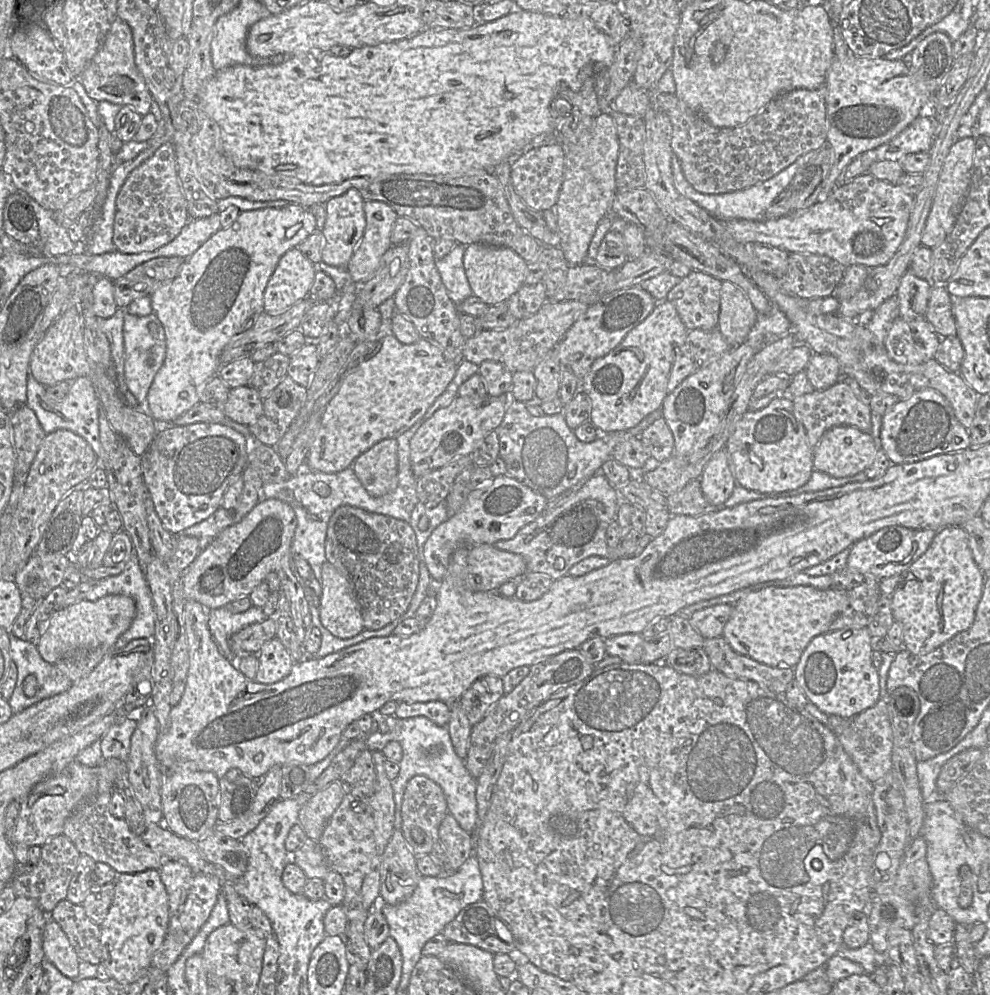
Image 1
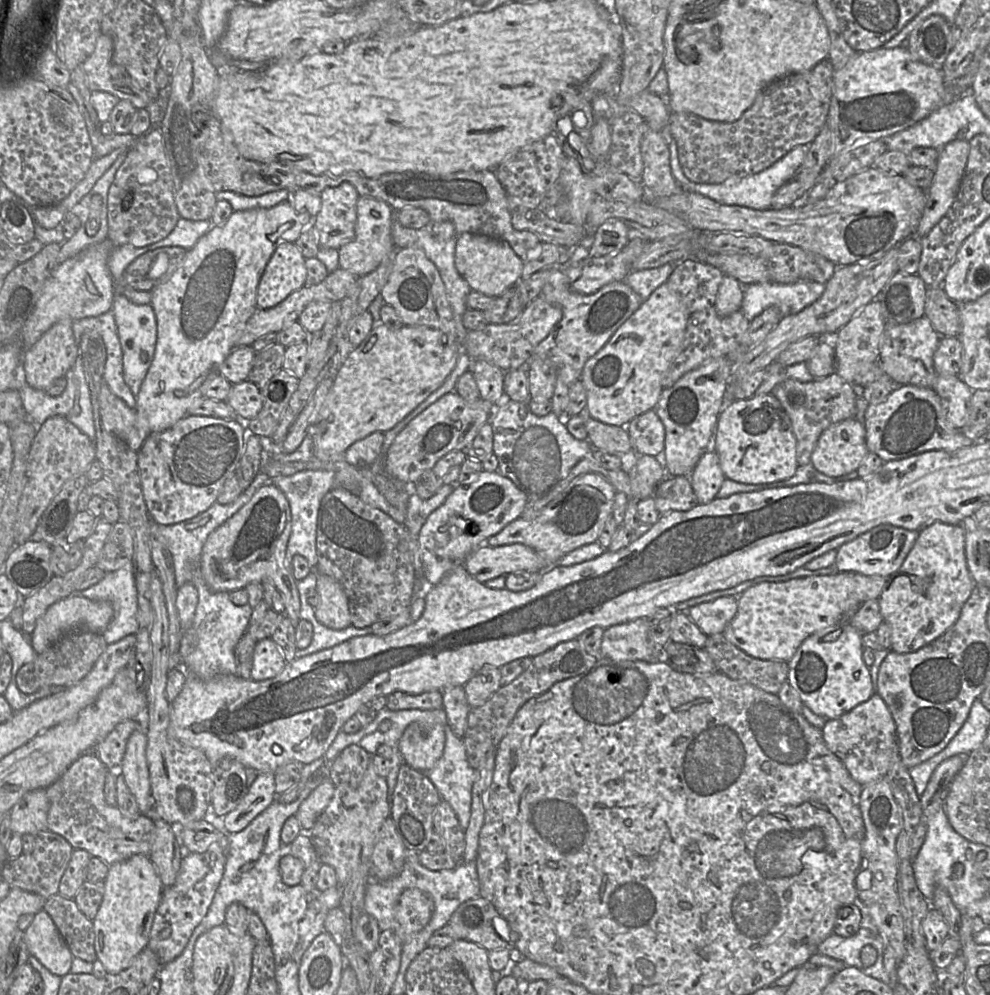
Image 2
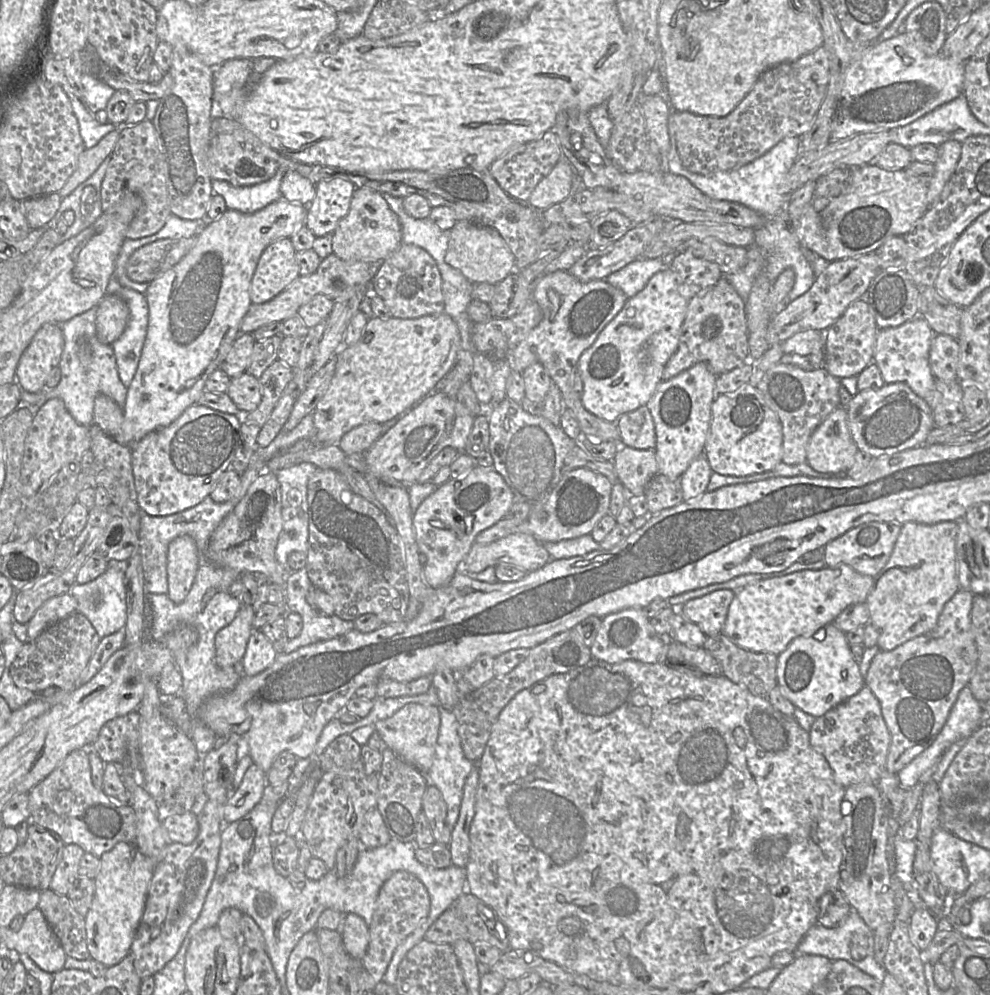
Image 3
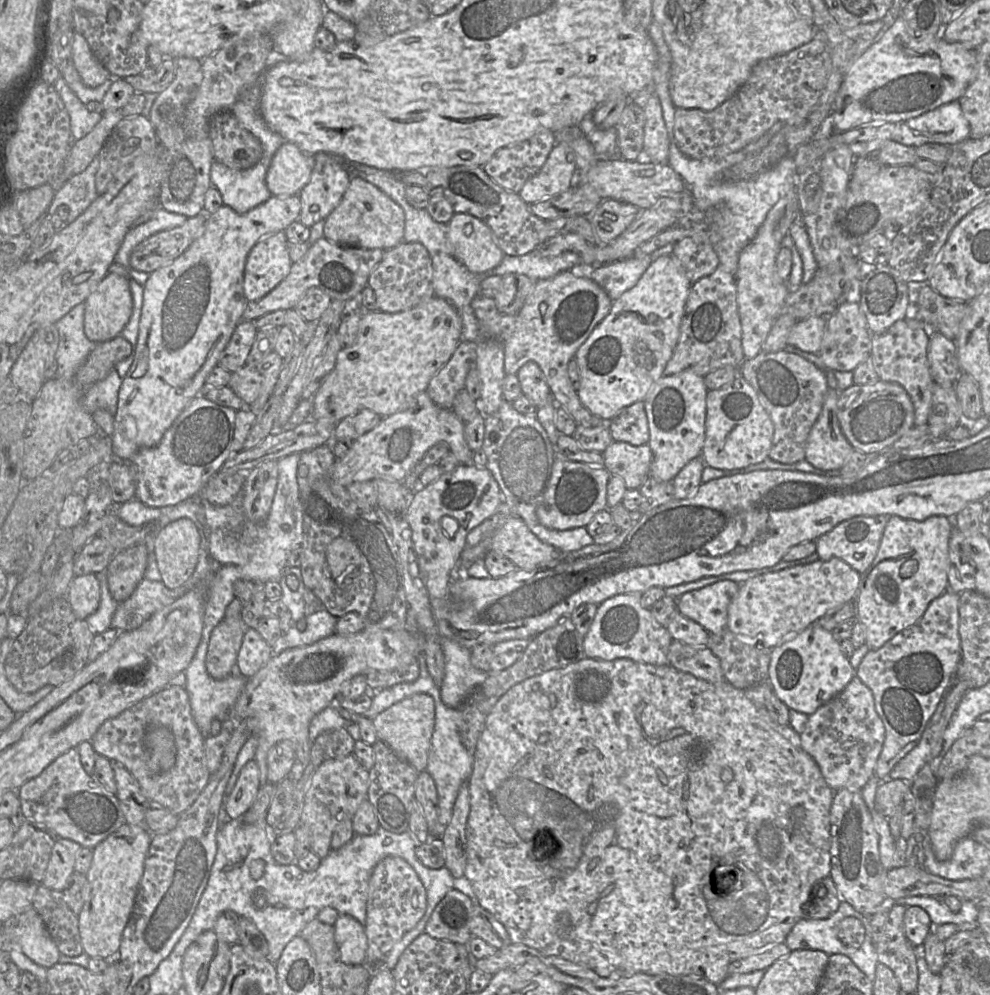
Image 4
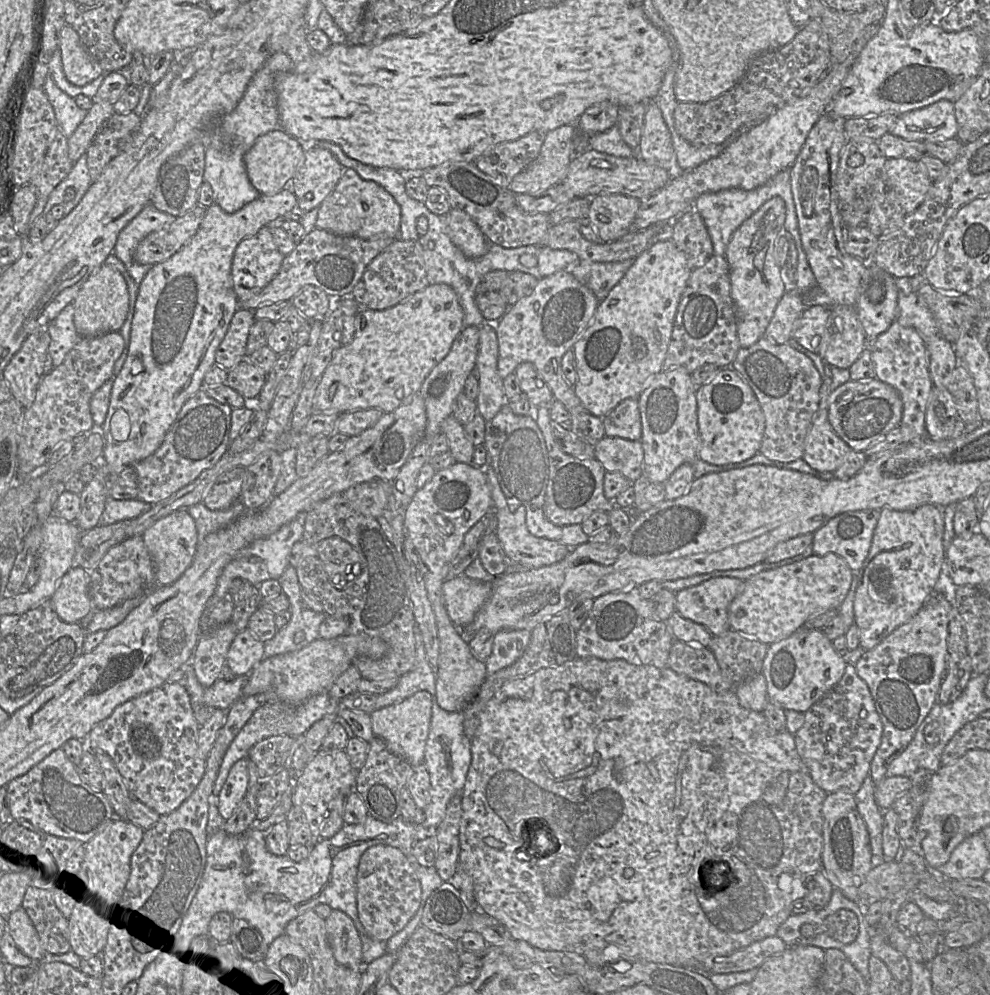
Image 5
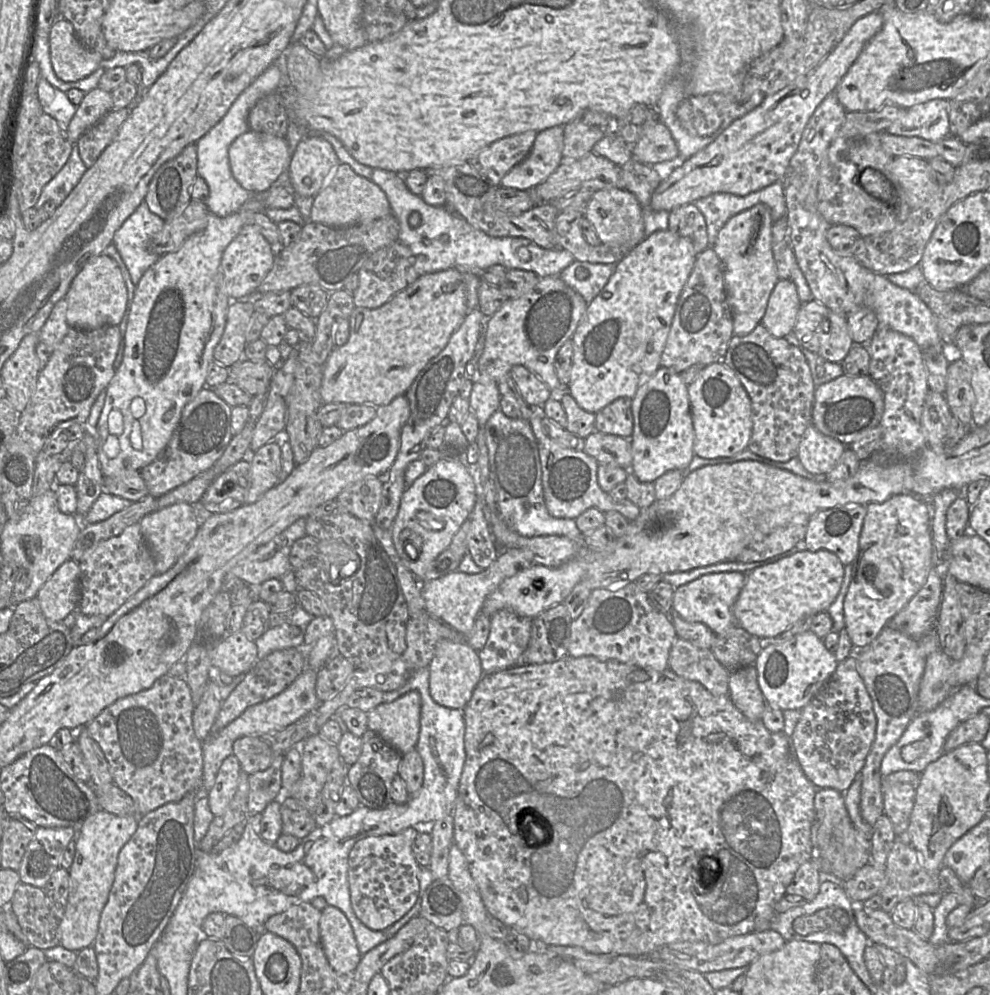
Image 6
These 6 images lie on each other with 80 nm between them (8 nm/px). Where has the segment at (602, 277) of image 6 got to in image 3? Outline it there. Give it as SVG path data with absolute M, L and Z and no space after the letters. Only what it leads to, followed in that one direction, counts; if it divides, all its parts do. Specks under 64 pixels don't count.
M639 258L610 274L604 280L620 289L629 299L642 291L653 275L668 267L670 263L662 259Z

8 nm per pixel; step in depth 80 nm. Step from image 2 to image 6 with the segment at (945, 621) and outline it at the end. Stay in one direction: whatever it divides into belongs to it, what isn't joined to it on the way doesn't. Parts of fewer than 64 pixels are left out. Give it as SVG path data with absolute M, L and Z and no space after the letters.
M897 494L882 503L870 503L866 509L859 537L857 569L843 602L845 630L852 641L853 649L865 648L879 636L888 622L923 587L933 567L932 498L921 499L912 494Z

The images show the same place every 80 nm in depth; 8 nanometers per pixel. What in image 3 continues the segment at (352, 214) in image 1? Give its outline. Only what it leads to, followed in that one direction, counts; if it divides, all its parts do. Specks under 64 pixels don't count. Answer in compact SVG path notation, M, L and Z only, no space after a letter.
M343 178L321 180L308 207L309 223L304 224L316 237L332 235L339 221L347 215L355 185Z

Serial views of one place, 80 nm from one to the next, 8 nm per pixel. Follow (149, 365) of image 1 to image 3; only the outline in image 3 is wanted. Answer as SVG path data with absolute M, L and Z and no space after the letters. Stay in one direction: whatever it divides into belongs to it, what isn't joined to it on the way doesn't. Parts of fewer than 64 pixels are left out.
M115 277L108 286L108 293L119 296L129 308L129 319L123 333L111 343L120 380L128 387L137 371L147 334L148 304L143 293L122 286Z

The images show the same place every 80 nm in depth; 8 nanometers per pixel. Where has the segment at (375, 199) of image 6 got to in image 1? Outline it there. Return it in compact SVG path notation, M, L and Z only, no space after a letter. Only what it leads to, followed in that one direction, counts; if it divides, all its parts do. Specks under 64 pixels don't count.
M382 201L364 202L366 227L361 241L346 266L352 281L366 281L378 268L387 250L392 246L390 236L397 213Z

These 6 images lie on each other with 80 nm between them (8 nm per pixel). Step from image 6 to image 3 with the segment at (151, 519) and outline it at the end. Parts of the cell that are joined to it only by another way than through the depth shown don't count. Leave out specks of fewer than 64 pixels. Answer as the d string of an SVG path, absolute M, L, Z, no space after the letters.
M188 535L176 537L167 551L167 594L175 604L185 600L197 570L198 550L194 539Z

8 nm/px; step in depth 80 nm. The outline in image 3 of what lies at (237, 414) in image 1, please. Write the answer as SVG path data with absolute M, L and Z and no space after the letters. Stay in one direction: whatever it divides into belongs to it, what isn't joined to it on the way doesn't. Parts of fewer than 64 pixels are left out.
M247 371L231 379L227 393L243 414L255 410L261 401L259 379Z

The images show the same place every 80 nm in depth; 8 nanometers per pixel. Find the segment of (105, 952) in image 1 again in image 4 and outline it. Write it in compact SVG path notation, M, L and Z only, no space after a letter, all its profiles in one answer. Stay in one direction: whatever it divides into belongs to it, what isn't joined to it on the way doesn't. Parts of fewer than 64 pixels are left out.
M126 823L92 849L93 859L86 874L90 894L77 915L83 954L107 960L116 957L119 952L122 934L130 918L143 875L151 837L148 830Z

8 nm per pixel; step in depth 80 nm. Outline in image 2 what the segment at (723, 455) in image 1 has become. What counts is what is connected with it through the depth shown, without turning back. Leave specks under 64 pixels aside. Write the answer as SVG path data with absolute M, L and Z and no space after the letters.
M714 450L705 452L689 475L691 486L699 504L707 504L717 498L726 479Z

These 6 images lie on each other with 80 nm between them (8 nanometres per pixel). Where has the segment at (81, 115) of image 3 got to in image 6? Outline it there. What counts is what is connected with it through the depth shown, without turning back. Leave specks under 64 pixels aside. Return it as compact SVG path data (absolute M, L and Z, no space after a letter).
M42 76L38 81L36 94L43 111L54 118L62 130L67 131L77 106L72 104L65 92L55 88Z

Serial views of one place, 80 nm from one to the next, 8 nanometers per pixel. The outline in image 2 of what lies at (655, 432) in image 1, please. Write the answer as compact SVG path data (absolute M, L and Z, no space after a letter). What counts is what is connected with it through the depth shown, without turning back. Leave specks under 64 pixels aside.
M654 410L635 417L625 428L638 455L661 459L665 447L665 428Z

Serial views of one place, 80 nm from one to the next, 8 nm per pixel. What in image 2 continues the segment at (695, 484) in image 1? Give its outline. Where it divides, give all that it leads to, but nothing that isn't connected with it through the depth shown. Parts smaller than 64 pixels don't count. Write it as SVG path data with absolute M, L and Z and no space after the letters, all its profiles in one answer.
M689 476L663 479L657 485L652 497L660 514L671 511L689 511L699 504Z

